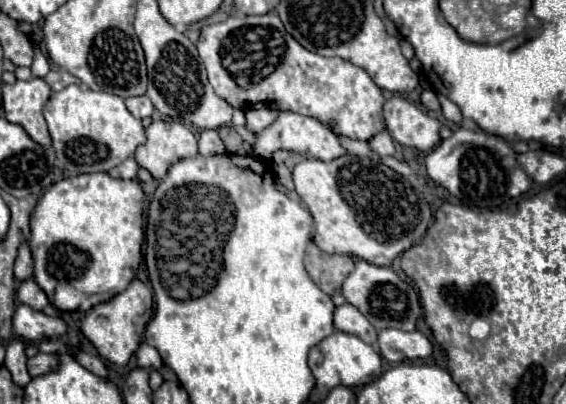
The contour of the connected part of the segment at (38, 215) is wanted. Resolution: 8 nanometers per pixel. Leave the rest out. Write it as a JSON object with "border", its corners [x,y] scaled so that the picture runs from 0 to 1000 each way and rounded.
{"border":[[[147,428],[97,453],[65,502],[55,532],[55,626],[62,646],[58,691],[83,720],[104,770],[157,770],[221,720],[249,656],[253,611],[253,498],[256,478],[242,443],[203,443],[193,428]]]}

